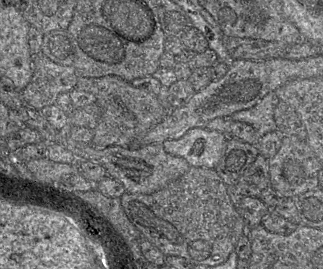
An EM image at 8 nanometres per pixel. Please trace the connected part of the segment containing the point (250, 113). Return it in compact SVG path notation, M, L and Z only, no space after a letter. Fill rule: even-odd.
M275 91L269 92L256 105L235 112L229 119L251 125L259 137L262 137L268 132L276 131L274 109L279 101Z

